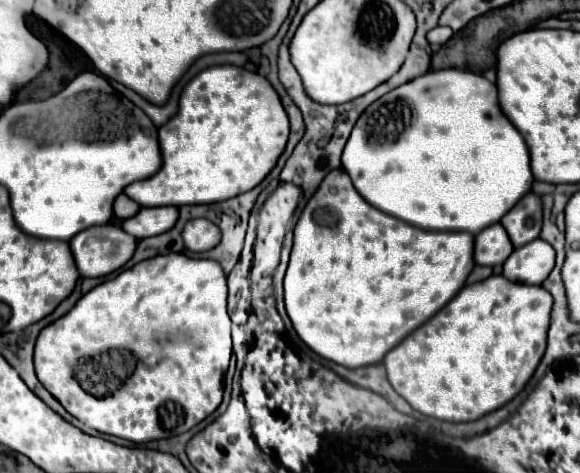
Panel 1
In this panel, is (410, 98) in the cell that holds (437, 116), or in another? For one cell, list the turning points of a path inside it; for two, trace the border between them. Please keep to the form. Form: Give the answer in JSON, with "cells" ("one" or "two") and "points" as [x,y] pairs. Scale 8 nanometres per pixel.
{"cells":"one","points":[[422,111]]}

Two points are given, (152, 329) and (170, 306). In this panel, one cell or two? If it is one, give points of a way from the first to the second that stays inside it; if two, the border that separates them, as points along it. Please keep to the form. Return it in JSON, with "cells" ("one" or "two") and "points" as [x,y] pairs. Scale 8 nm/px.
{"cells":"one","points":[[161,318]]}

